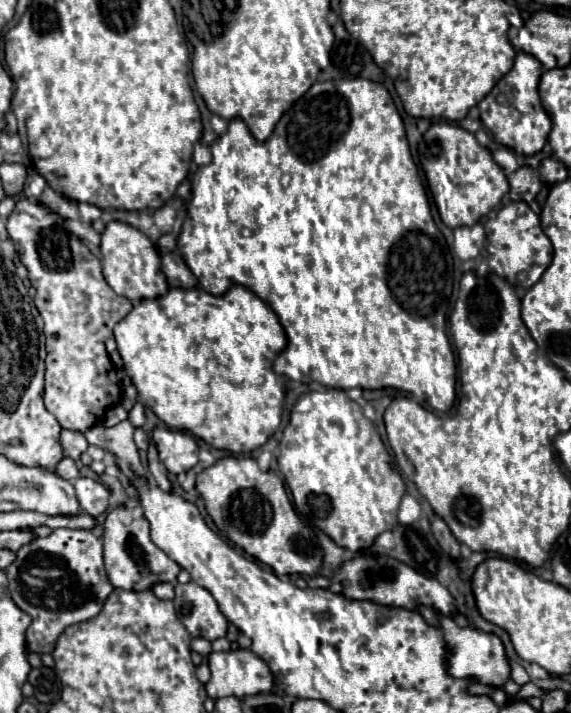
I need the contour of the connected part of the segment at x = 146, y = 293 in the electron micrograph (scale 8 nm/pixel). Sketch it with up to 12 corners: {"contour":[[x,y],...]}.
{"contour":[[125,222],[101,234],[107,284],[131,302],[167,292],[153,242]]}

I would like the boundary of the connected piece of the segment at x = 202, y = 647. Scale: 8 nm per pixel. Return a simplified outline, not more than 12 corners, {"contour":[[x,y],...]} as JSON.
{"contour":[[193,638],[191,650],[201,656],[213,652],[211,642],[205,638]]}

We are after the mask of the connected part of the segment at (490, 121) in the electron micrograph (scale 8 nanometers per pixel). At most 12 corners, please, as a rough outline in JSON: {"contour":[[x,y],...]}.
{"contour":[[519,52],[477,104],[493,138],[523,156],[545,146],[543,64]]}

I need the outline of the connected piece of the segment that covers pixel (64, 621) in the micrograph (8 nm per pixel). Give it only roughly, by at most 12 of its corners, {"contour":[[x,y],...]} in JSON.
{"contour":[[57,528],[5,570],[29,650],[113,592],[91,530]]}

